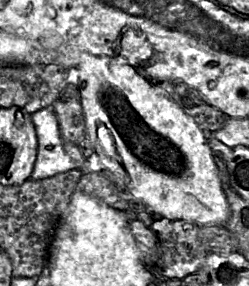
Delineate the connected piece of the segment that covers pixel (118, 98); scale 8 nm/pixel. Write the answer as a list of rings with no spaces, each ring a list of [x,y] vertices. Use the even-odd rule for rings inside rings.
[[[92,56],[76,67],[86,136],[104,171],[120,178],[150,211],[200,226],[225,225],[229,206],[200,126],[132,66]]]

